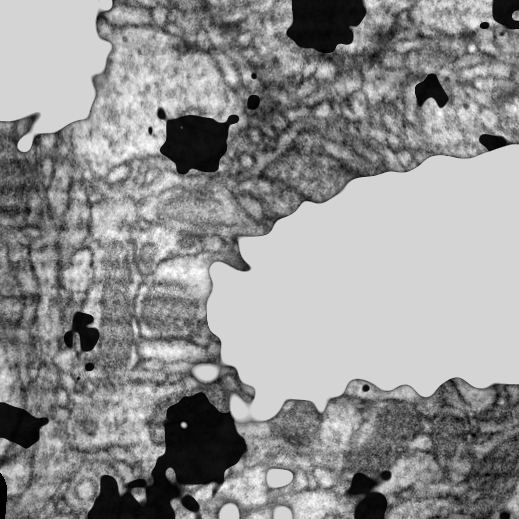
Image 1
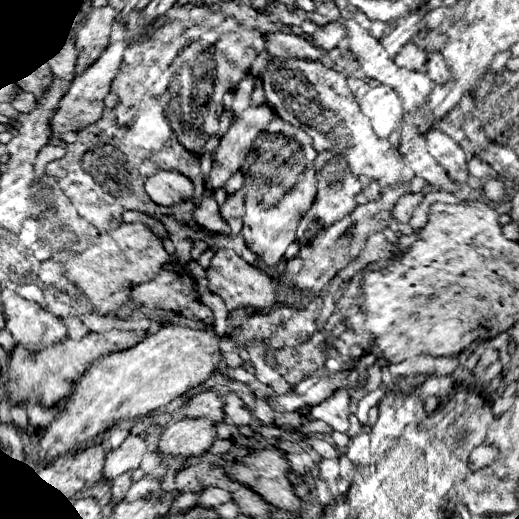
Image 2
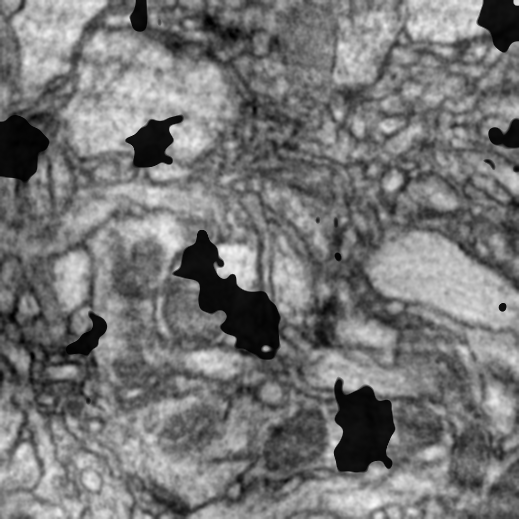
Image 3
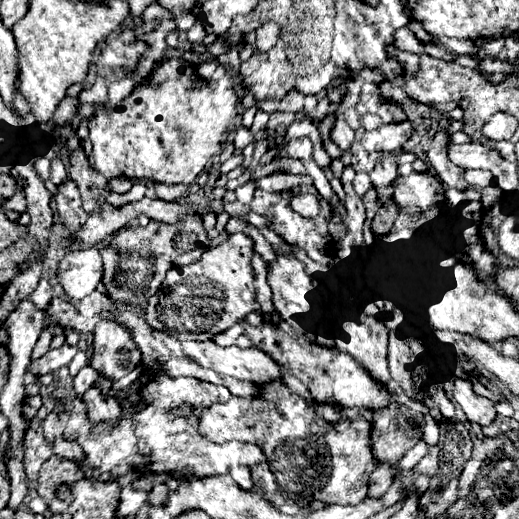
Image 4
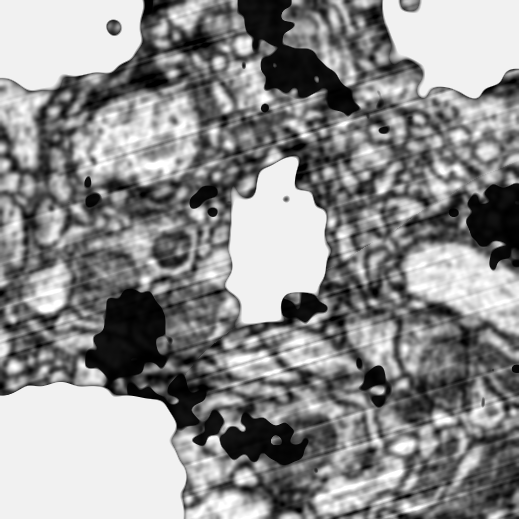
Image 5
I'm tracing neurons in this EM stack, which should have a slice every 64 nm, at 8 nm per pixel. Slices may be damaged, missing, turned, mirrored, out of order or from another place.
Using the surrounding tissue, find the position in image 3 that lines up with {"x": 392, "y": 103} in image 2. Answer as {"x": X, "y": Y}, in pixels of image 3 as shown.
{"x": 60, "y": 276}

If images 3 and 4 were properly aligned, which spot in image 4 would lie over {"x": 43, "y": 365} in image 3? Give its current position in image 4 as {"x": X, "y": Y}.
{"x": 45, "y": 349}

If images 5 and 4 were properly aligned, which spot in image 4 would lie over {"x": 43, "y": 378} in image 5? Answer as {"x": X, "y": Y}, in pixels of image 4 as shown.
{"x": 63, "y": 362}

